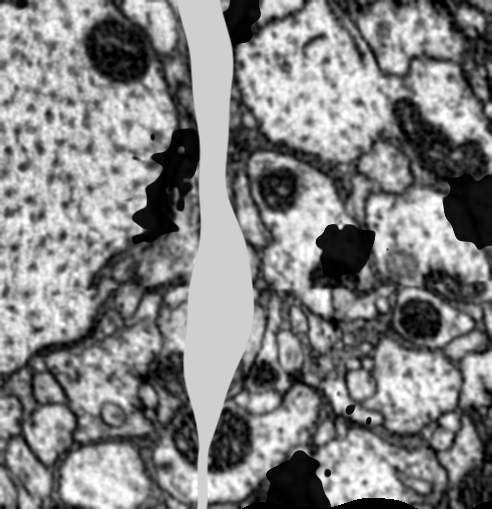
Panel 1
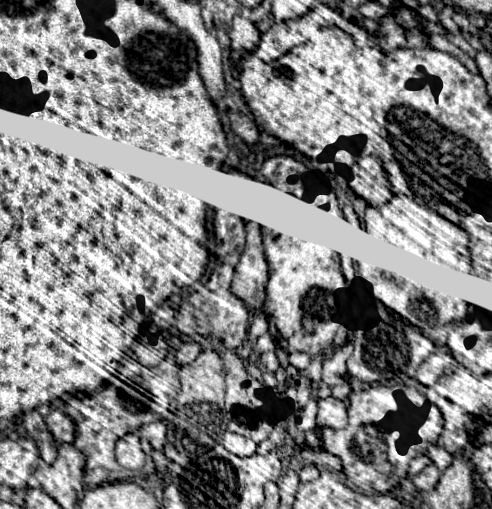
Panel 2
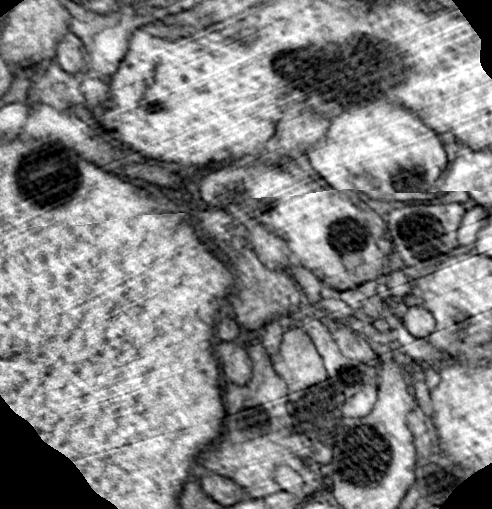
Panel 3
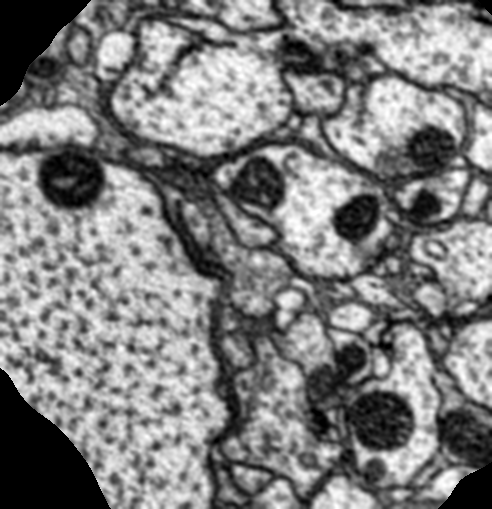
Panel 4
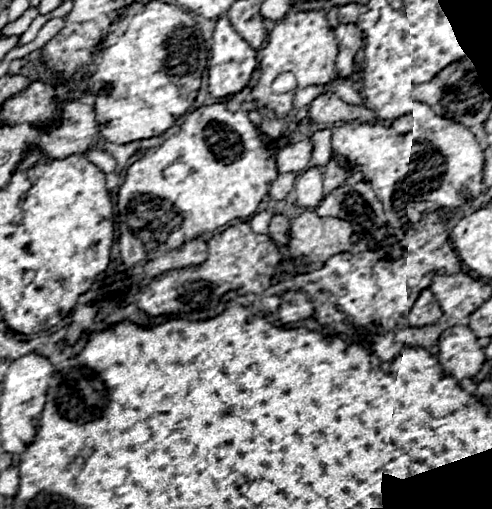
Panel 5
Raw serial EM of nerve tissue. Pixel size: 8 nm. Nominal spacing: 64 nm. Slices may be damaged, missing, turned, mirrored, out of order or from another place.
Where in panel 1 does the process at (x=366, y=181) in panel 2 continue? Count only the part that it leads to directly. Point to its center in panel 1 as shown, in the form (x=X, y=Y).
(x=388, y=165)

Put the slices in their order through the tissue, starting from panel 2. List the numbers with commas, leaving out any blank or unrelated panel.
2, 3, 1, 4, 5

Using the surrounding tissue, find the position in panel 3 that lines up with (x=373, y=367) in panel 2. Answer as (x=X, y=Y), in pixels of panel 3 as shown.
(x=425, y=259)

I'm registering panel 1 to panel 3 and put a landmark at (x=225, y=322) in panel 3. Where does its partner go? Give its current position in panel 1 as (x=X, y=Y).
(x=127, y=265)

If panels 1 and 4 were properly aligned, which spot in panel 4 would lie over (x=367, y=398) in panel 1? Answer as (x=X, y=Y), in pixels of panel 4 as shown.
(x=446, y=300)

